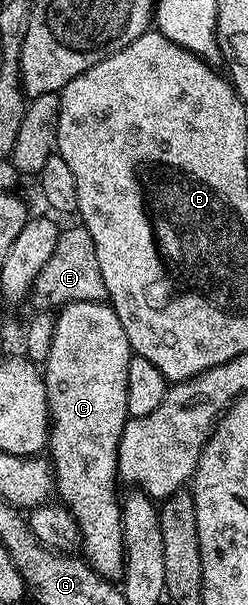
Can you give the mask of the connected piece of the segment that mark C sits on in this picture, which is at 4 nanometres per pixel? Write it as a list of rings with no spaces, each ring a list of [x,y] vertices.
[[[78,301],[77,303],[65,303],[59,308],[54,325],[54,342],[50,344],[50,357],[42,365],[44,384],[46,385],[46,397],[48,398],[48,418],[50,430],[48,433],[47,454],[50,456],[52,474],[54,476],[54,491],[59,502],[63,504],[73,516],[80,531],[79,550],[82,558],[88,566],[95,569],[104,579],[119,580],[124,574],[124,541],[122,539],[122,517],[120,516],[121,500],[116,499],[116,483],[118,484],[118,472],[116,458],[118,457],[118,445],[124,432],[124,427],[130,418],[126,409],[126,373],[130,369],[130,361],[133,357],[133,349],[126,337],[126,329],[122,329],[122,321],[118,321],[118,313],[107,302],[91,303],[90,301]]]

